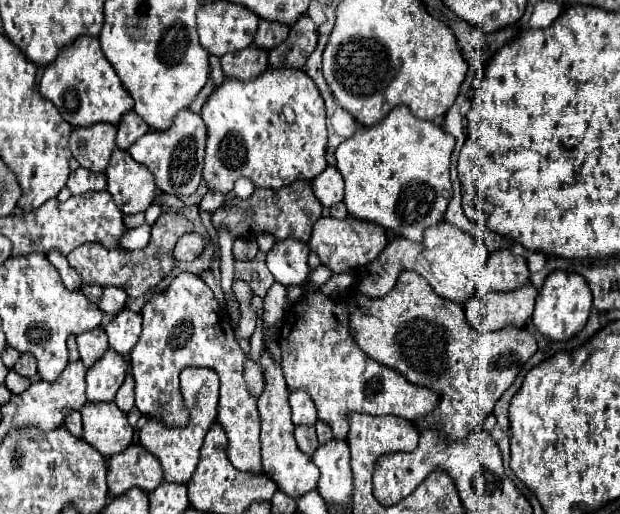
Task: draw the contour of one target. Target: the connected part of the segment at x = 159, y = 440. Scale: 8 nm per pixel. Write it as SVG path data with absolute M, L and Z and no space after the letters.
M208 368L182 370L182 398L184 398L184 406L190 412L188 424L182 428L172 428L160 420L150 418L144 424L144 428L140 430L140 444L144 448L148 448L160 460L162 470L164 470L164 480L186 484L192 478L194 468L198 464L202 440L204 440L206 432L210 430L210 426L216 422L216 406L218 406L218 398L220 398L216 372L212 372Z

